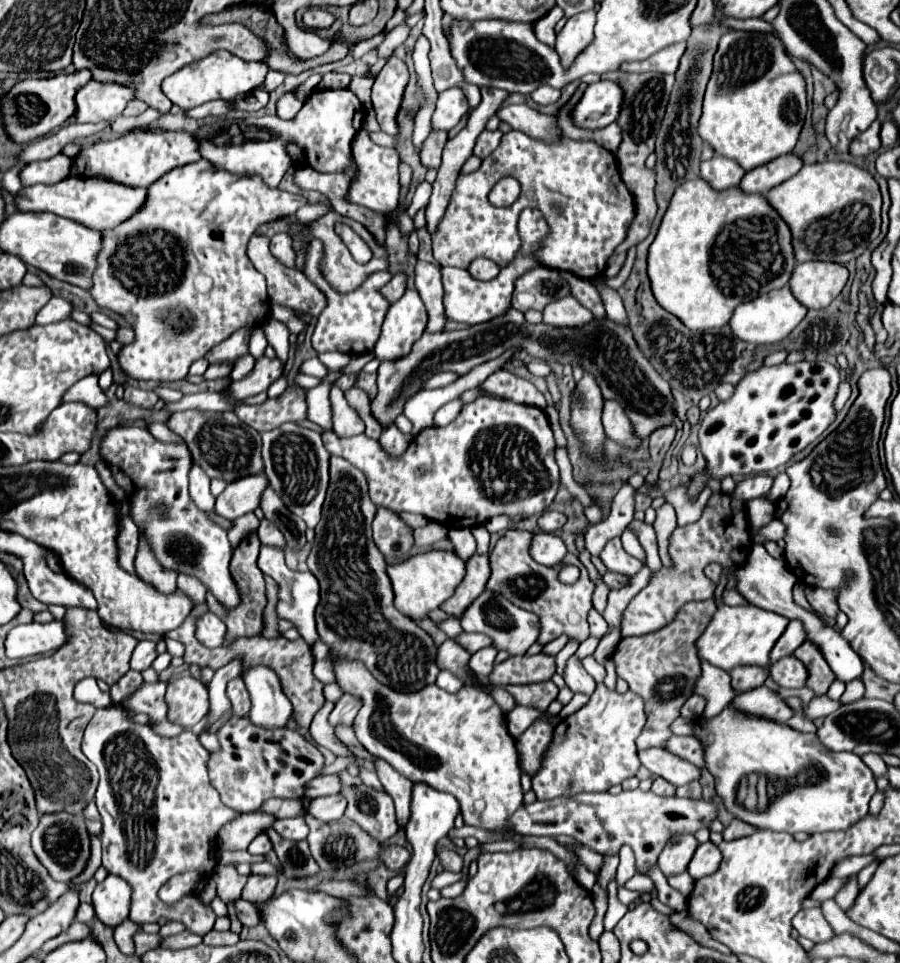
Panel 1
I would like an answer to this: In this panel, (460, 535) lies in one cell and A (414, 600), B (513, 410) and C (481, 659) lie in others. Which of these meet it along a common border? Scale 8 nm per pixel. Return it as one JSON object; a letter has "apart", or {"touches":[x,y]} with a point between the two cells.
{"A":{"touches":[459,555]},"B":{"touches":[460,527]},"C":"apart"}

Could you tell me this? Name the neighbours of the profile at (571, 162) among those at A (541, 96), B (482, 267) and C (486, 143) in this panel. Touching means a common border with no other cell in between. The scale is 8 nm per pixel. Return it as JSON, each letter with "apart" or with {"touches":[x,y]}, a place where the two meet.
{"A":"apart","B":{"touches":[486,258]},"C":{"touches":[495,148]}}

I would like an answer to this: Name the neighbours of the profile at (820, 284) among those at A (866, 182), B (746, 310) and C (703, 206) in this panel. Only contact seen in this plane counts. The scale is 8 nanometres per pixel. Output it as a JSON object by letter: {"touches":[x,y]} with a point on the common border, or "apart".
{"A":{"touches":[822,260]},"B":{"touches":[797,299]},"C":{"touches":[791,274]}}

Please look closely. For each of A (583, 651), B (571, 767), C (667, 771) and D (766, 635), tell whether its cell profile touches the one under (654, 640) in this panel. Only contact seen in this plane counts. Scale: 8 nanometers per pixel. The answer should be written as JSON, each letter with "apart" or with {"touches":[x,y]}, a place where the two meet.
{"A":"apart","B":{"touches":[644,712]},"C":{"touches":[650,748]},"D":{"touches":[703,632]}}

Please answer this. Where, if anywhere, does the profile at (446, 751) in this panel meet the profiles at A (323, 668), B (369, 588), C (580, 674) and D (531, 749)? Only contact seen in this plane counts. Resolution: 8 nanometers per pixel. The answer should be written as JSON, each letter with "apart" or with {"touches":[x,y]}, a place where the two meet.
{"A":{"touches":[331,665]},"B":{"touches":[370,671]},"C":"apart","D":{"touches":[516,756]}}

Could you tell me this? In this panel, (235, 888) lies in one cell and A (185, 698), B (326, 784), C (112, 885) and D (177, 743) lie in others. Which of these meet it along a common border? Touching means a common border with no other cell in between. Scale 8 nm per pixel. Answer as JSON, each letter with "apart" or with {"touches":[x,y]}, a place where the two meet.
{"A":"apart","B":"apart","C":"apart","D":{"touches":[214,869]}}

